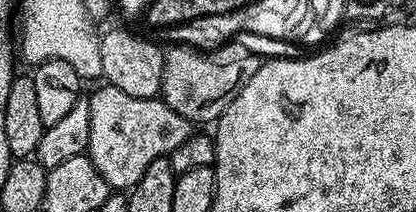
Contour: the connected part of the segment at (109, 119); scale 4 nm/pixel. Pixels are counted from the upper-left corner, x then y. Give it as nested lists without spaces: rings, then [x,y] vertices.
[[[101,84],[93,95],[88,95],[87,101],[91,108],[91,140],[87,153],[95,168],[99,168],[99,176],[117,192],[132,190],[143,180],[143,172],[147,172],[151,160],[170,155],[191,135],[189,121],[160,97],[127,96],[119,88]]]

